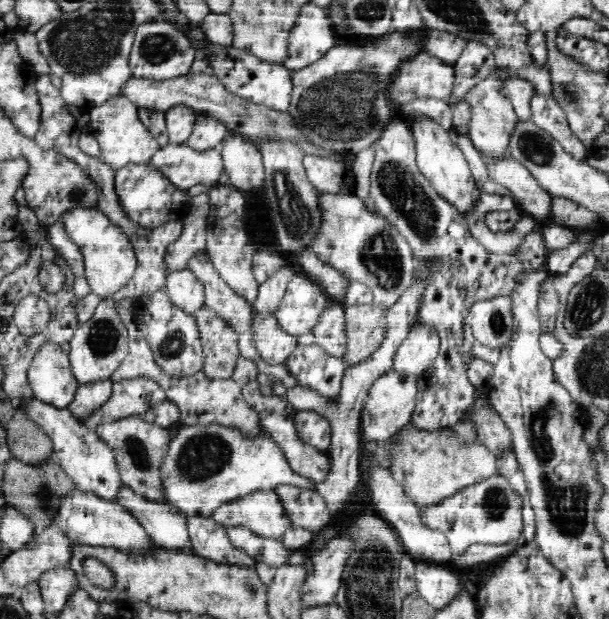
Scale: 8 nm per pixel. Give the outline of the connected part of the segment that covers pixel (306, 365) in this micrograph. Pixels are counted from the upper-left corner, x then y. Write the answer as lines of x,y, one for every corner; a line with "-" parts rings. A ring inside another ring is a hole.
298,344
285,365
298,384
313,389
334,404
339,401
345,373
342,359
328,354
317,344

